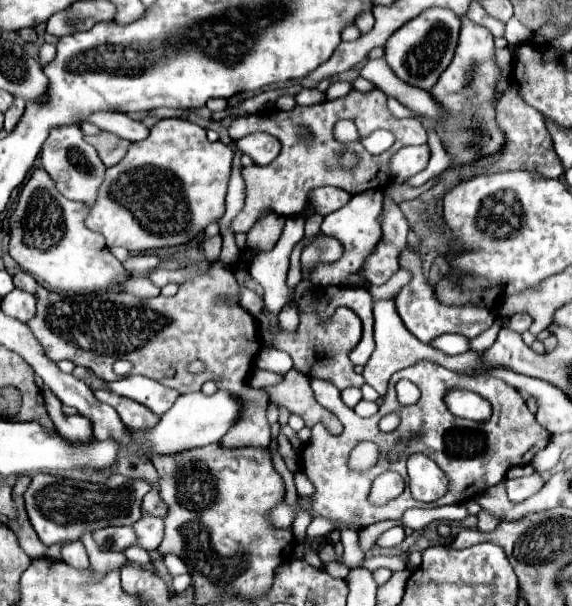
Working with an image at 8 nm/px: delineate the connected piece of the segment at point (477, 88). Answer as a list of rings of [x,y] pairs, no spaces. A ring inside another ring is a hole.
[[[462,16],[460,38],[454,58],[450,66],[442,72],[438,84],[430,90],[430,94],[444,108],[448,108],[450,128],[442,130],[428,118],[422,118],[424,128],[436,130],[440,138],[448,144],[446,150],[454,156],[454,164],[466,164],[482,156],[496,154],[498,146],[502,146],[502,132],[498,130],[498,126],[494,126],[496,108],[492,104],[492,98],[496,80],[508,78],[508,70],[500,70],[492,58],[494,58],[494,36],[484,26],[478,26],[468,16]]]

